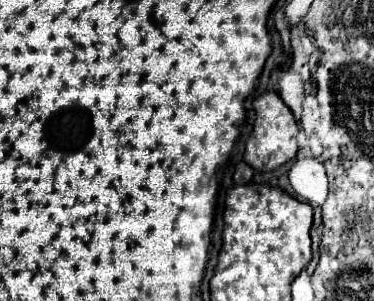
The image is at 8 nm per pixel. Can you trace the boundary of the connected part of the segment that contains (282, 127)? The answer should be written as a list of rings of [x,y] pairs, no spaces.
[[[267,91],[255,99],[255,129],[251,137],[247,139],[247,149],[245,149],[245,163],[251,165],[255,171],[273,171],[297,157],[297,141],[295,135],[299,133],[297,121],[293,117],[293,111],[281,101],[281,97],[275,91]]]

